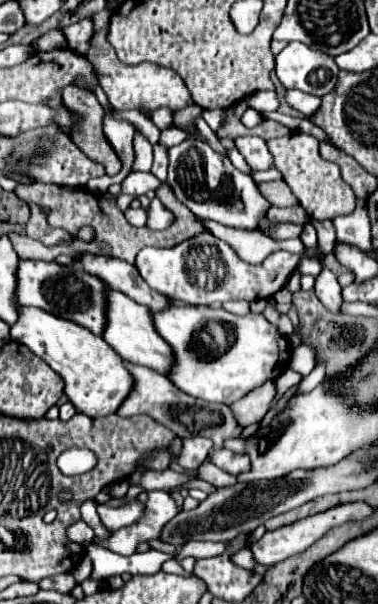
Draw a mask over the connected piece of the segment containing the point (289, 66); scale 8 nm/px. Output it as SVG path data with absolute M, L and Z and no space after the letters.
M289 42L277 56L277 76L285 88L323 96L337 86L339 66L333 56L311 50L307 44Z

